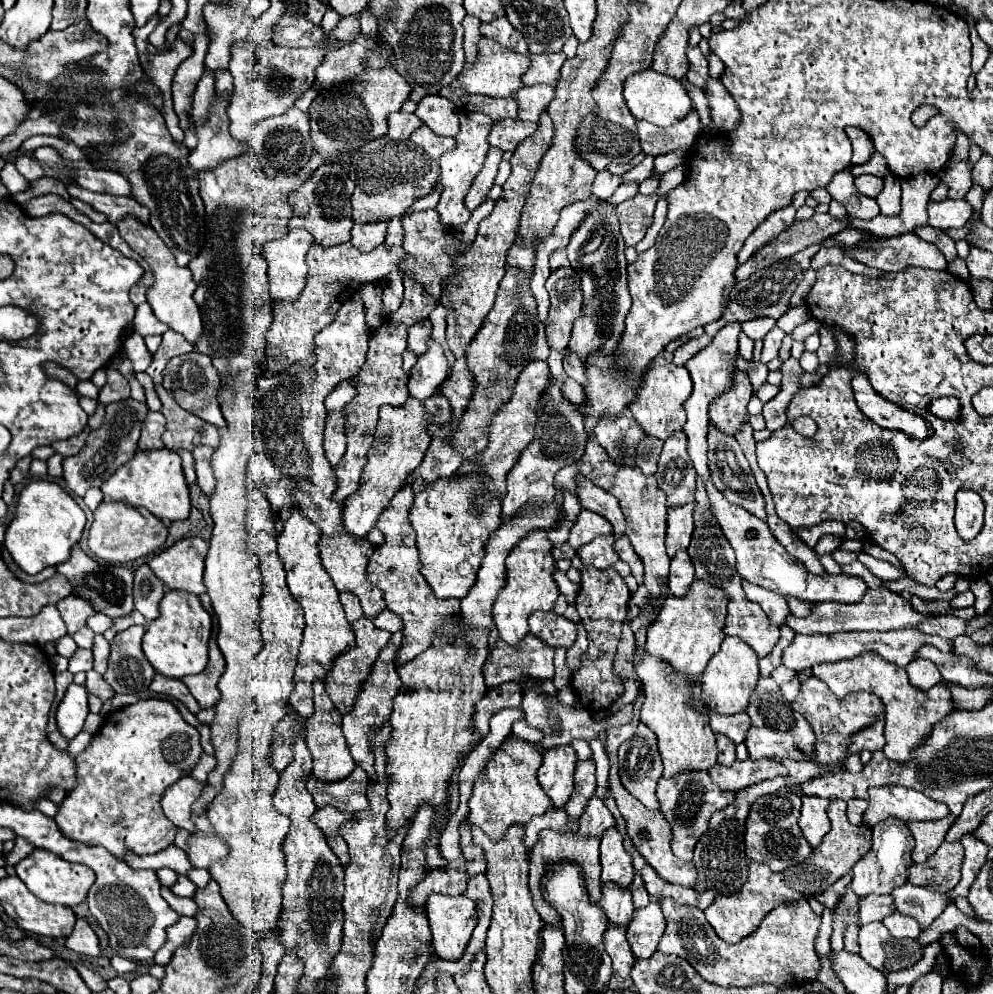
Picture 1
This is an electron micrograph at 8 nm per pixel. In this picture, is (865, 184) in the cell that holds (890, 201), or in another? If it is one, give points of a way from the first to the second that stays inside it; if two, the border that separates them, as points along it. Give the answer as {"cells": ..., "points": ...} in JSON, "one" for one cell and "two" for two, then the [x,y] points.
{"cells":"two","points":[[875,198],[879,195],[879,192],[881,192],[881,190],[884,188],[884,180],[882,179],[882,177]]}

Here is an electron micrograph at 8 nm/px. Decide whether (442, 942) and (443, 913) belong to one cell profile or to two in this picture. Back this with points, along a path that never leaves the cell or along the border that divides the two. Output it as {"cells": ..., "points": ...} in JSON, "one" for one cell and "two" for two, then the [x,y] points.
{"cells":"one","points":[[441,929]]}

